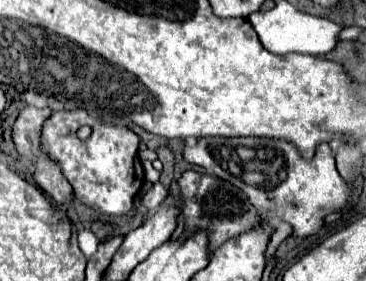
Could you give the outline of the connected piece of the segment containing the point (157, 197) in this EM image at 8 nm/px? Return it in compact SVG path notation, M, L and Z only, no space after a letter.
M160 181L154 183L151 190L143 196L143 204L149 209L156 209L168 195L168 188L163 187Z

